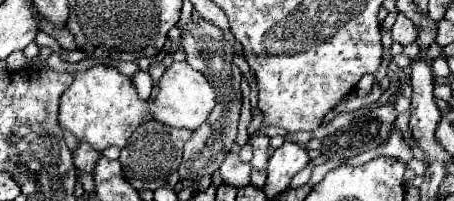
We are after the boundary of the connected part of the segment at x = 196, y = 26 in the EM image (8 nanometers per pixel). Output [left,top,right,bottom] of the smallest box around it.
[178,18,240,180]

